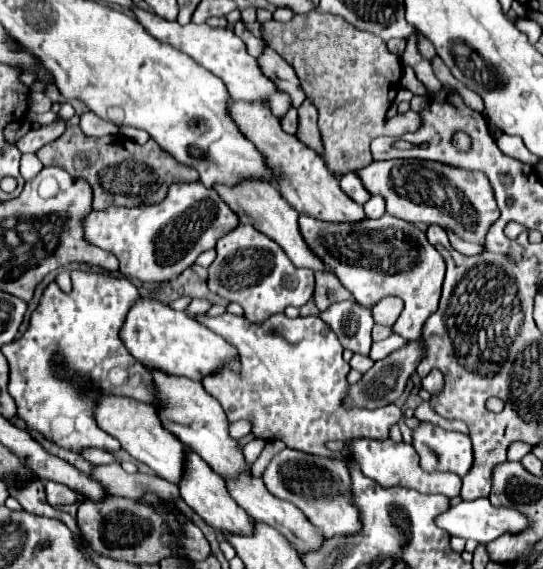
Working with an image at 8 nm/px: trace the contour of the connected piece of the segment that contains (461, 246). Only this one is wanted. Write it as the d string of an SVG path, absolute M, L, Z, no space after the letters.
M446 230L446 234L450 236L450 244L452 244L458 252L468 254L468 256L474 256L474 254L480 254L480 252L482 252L482 246L478 246L478 244L470 244L470 242L462 240L460 236L456 236L456 234L450 232L450 230Z

